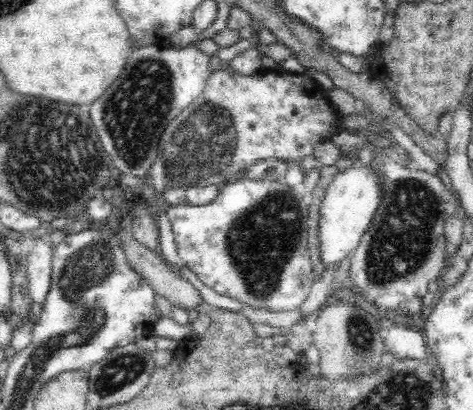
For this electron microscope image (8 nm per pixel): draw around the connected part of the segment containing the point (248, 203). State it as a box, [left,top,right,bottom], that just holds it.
[164,178,315,315]

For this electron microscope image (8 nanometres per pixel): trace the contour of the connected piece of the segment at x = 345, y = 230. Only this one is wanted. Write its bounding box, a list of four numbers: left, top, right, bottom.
[318,162,386,266]

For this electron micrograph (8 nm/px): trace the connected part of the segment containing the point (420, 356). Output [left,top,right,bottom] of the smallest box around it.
[384,326,428,362]

